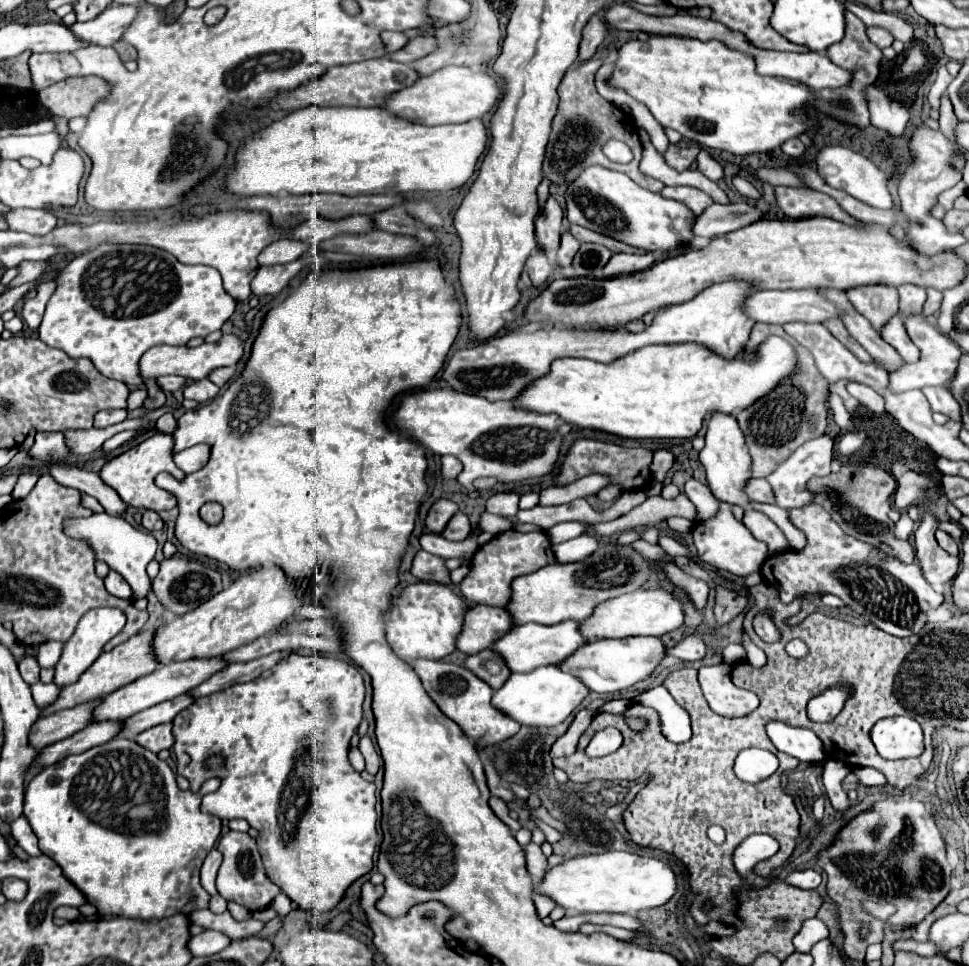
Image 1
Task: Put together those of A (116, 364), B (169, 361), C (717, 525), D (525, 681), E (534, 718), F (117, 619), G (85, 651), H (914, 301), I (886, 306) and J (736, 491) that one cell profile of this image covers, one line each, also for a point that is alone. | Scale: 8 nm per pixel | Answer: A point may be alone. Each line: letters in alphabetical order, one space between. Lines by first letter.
A
B
C
D E
F G
H
I
J

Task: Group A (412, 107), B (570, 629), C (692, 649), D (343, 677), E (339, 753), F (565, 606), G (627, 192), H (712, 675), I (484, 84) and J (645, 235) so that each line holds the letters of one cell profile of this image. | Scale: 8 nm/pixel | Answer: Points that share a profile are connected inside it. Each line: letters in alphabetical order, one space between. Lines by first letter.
A I
B
C
D E
F
G J
H

